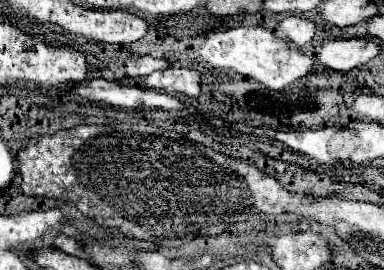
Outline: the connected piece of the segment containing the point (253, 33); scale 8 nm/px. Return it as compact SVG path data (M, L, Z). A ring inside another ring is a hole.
M234 27L228 31L218 31L206 39L200 49L200 55L210 67L228 71L232 69L244 77L252 77L268 89L288 87L292 81L306 75L314 65L312 57L300 53L300 49L290 47L284 39L262 27Z

